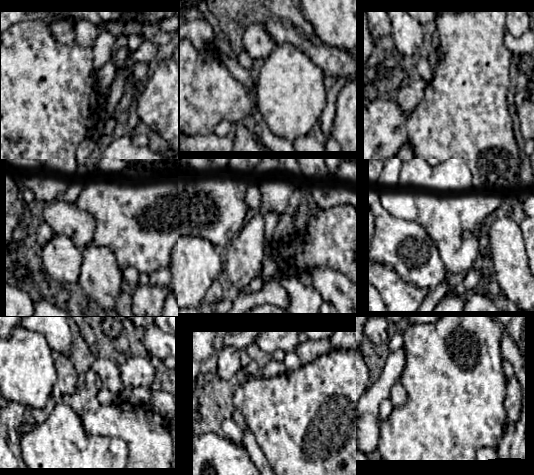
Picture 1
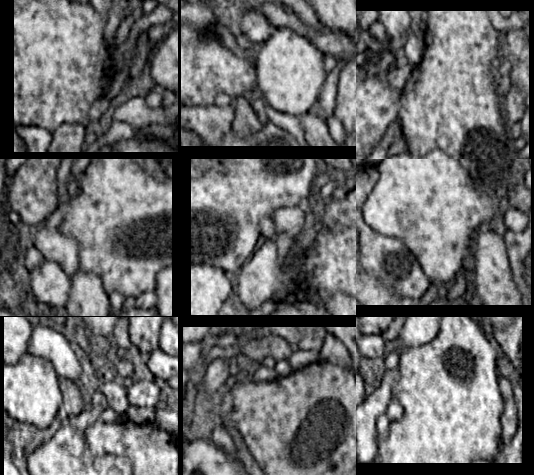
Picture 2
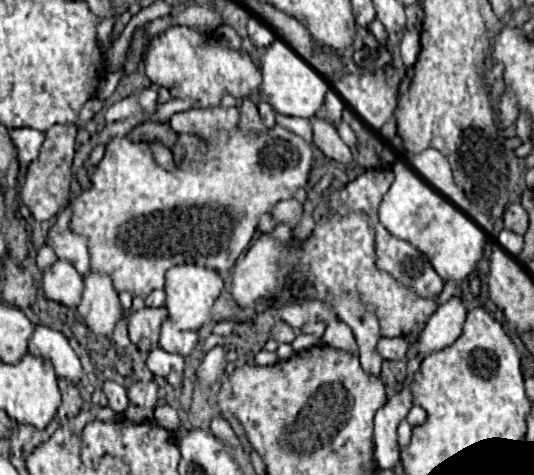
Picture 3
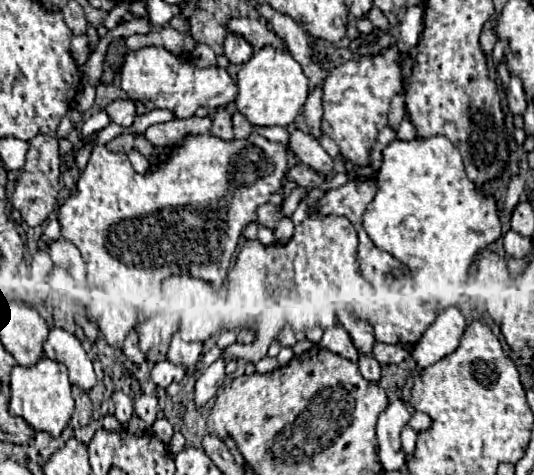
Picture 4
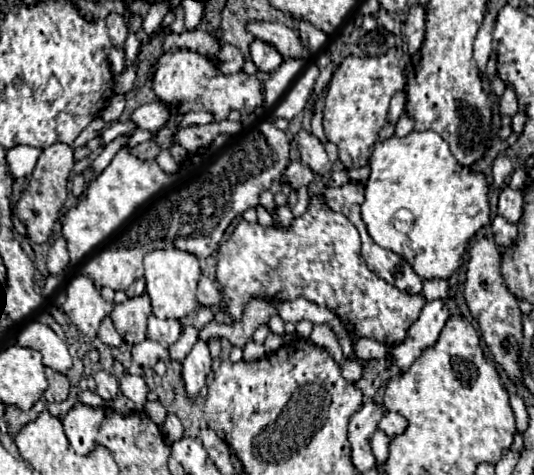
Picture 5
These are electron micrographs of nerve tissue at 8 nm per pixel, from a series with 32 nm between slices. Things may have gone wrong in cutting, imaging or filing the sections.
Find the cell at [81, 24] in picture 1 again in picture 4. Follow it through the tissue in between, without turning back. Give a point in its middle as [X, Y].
[77, 20]

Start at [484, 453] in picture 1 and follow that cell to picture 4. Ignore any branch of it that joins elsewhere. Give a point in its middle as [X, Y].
[505, 472]

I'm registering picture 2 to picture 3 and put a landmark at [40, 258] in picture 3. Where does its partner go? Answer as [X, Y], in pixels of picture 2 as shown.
[29, 262]

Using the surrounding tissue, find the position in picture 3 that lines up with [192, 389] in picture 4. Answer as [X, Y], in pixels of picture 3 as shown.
[193, 376]

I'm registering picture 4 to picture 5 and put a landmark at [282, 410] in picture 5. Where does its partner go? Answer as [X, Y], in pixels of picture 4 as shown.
[301, 413]

